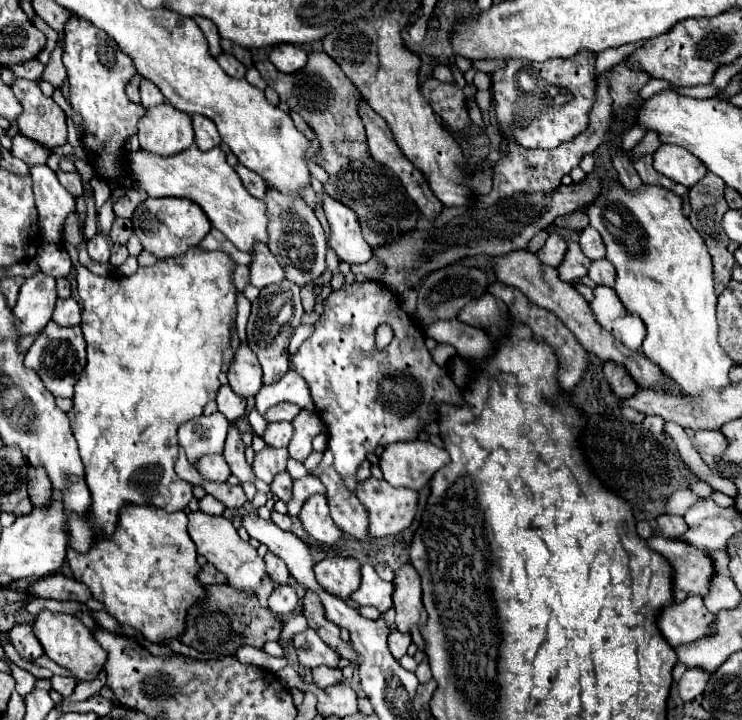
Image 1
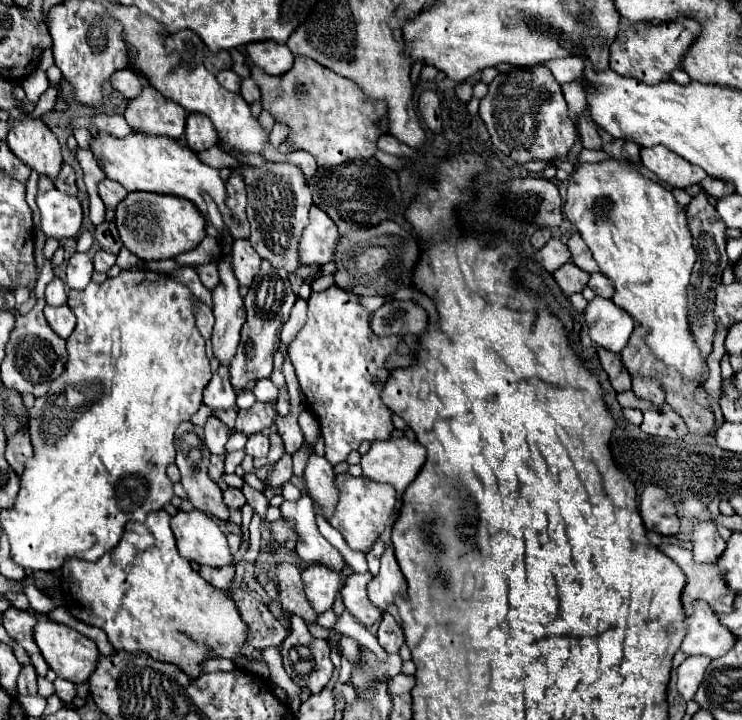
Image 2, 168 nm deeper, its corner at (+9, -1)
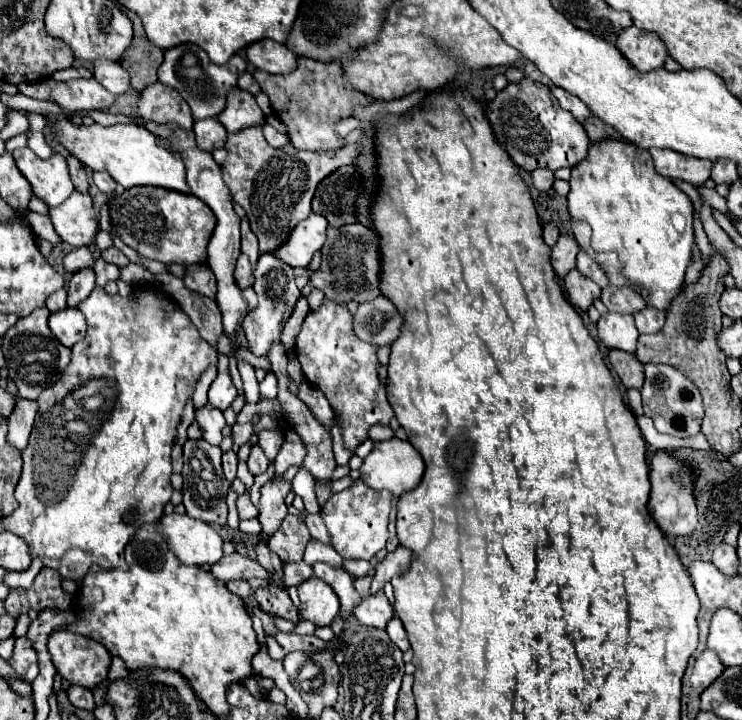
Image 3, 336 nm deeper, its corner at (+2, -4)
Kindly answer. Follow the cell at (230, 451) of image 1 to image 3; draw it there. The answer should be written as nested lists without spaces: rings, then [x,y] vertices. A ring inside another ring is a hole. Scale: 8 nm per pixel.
[[[208,404],[208,406],[204,406],[202,410],[196,412],[196,422],[200,424],[204,438],[210,444],[220,446],[220,442],[222,442],[222,428],[226,426],[226,420],[224,420],[222,412],[218,408],[214,408],[212,404]]]

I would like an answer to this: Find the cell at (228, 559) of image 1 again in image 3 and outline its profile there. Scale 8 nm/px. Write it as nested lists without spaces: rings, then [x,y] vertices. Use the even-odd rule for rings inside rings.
[[[164,514],[160,520],[160,532],[168,538],[172,552],[184,564],[216,564],[224,556],[224,540],[206,522],[194,520],[188,514]]]

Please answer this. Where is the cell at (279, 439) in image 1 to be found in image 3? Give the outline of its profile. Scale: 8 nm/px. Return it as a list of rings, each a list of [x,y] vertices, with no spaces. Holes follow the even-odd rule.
[[[260,444],[252,446],[250,458],[248,458],[248,468],[250,468],[250,472],[252,472],[254,476],[258,476],[258,474],[262,474],[262,472],[268,470],[268,464],[270,464],[270,462],[268,462],[266,454],[262,452],[262,446],[260,446]]]

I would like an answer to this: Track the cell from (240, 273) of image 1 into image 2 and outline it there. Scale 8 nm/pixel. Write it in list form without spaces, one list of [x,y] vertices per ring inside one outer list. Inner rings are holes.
[[[207,263],[207,265],[197,265],[195,267],[201,283],[211,291],[217,283],[219,283],[219,273],[217,273],[217,265],[215,263]]]

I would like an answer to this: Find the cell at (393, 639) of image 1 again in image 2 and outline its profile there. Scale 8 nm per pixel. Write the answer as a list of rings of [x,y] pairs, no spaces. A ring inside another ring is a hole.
[[[383,613],[383,621],[379,625],[377,639],[379,639],[379,645],[387,653],[397,653],[399,647],[405,643],[405,637],[403,637],[403,631],[401,631],[399,623],[389,613]]]

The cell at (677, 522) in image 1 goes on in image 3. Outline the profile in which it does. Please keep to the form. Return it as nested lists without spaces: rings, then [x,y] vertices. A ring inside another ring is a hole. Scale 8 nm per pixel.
[[[658,452],[652,458],[652,472],[650,472],[650,482],[652,482],[652,492],[648,500],[648,512],[660,526],[660,530],[670,536],[688,536],[696,528],[696,504],[692,496],[692,478],[690,470],[686,468],[684,462],[676,460],[670,452]]]

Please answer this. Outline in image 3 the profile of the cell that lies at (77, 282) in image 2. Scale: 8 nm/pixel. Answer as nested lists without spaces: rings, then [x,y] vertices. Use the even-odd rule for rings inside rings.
[[[82,268],[70,278],[68,286],[68,306],[76,308],[84,298],[90,296],[90,292],[96,286],[96,274],[92,268]]]

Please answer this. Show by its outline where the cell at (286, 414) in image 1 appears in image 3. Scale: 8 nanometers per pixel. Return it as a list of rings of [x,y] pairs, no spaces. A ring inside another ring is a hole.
[[[248,422],[248,424],[234,424],[232,426],[232,440],[234,440],[234,444],[238,444],[238,446],[246,444],[250,440],[250,436],[252,436],[252,430],[254,430],[252,422]]]

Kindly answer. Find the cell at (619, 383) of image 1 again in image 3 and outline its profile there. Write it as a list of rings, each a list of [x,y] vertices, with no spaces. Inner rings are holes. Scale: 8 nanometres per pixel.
[[[610,350],[608,360],[626,388],[640,388],[644,382],[644,366],[634,354],[622,350]]]

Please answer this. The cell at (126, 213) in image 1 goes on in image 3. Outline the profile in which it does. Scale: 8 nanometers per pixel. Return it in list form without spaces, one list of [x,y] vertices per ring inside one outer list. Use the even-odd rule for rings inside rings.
[[[94,172],[94,184],[104,194],[112,194],[116,190],[116,182],[112,180],[112,176],[108,172]]]

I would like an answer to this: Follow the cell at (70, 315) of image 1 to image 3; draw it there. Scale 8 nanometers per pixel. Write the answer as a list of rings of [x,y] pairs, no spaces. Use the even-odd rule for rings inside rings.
[[[66,308],[60,312],[50,314],[50,330],[64,346],[74,346],[86,334],[86,318],[80,314],[78,308]]]

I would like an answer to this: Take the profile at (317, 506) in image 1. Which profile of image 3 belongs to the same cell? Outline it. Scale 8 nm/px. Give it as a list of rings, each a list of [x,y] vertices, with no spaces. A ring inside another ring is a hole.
[[[326,562],[312,564],[314,576],[328,582],[340,598],[340,612],[350,612],[358,604],[358,592],[354,588],[352,576],[344,568],[334,568]]]

